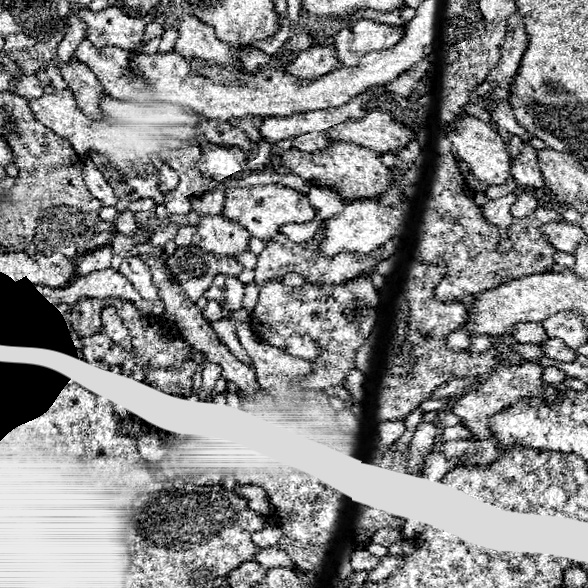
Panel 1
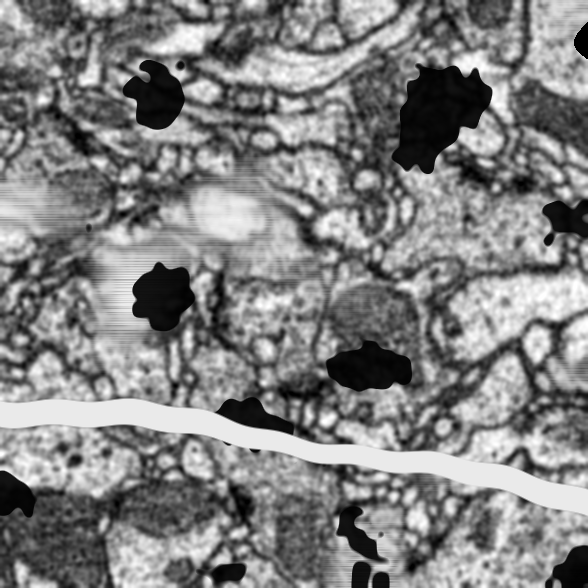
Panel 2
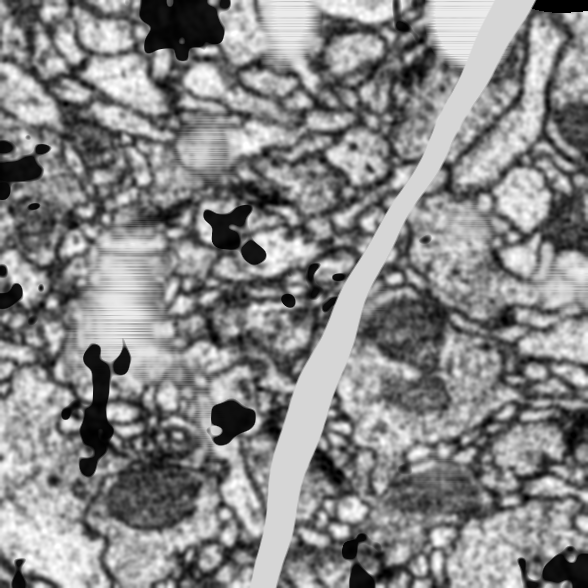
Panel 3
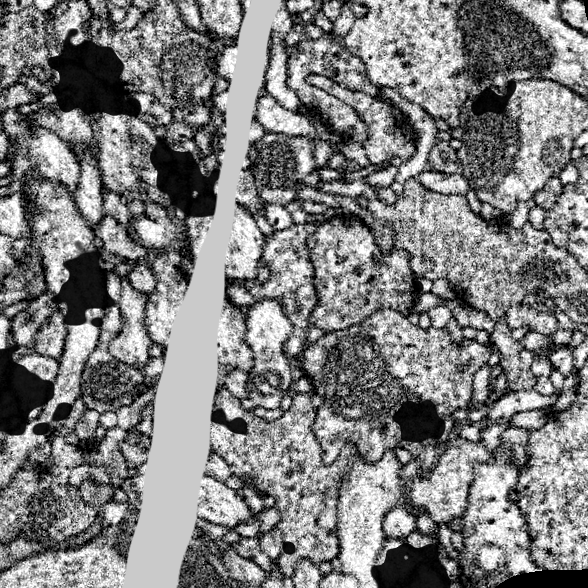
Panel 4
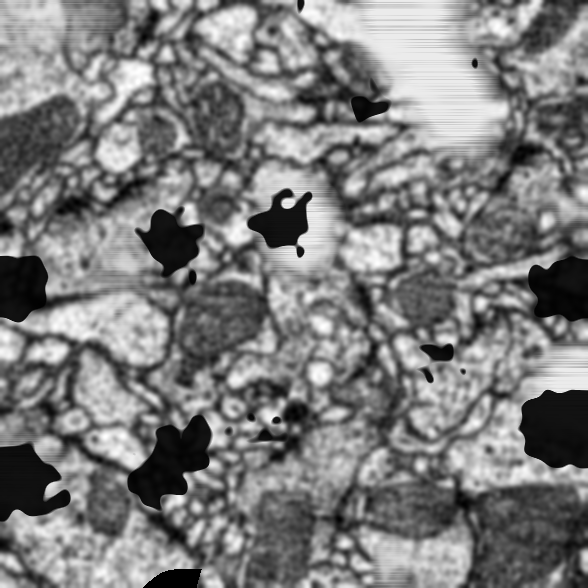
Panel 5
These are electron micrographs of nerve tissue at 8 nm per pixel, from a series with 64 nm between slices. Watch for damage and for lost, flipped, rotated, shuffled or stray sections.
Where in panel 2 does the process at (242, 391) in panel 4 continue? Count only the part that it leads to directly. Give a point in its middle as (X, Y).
(369, 179)

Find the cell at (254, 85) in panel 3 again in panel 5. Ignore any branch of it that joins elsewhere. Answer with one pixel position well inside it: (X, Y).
(266, 62)

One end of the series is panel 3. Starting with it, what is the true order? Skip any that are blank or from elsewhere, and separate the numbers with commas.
3, 1, 4, 2, 5

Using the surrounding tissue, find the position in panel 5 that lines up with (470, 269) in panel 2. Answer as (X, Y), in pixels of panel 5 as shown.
(125, 282)

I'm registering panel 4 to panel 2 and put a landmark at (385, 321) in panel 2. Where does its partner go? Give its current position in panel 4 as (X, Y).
(358, 384)

